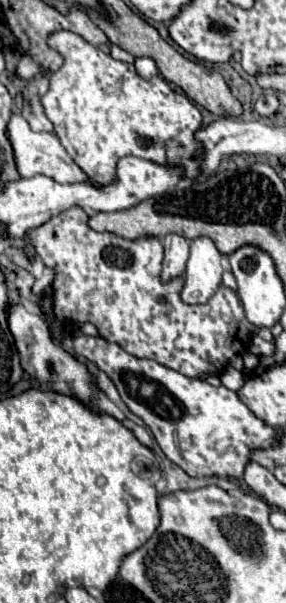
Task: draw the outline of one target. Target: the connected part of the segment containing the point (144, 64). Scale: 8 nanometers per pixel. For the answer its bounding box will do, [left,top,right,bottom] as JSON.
[134,57,158,79]

